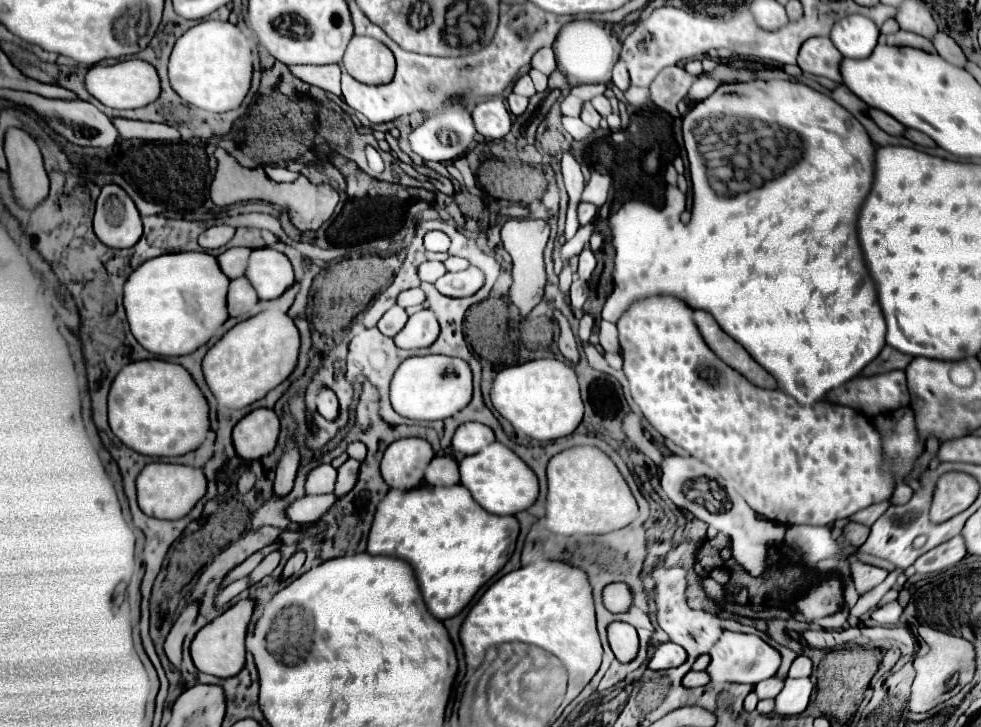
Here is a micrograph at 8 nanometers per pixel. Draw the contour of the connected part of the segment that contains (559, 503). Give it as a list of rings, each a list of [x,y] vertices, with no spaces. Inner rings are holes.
[[[596,446],[568,448],[548,462],[546,526],[560,536],[608,534],[638,518],[638,502],[616,464]]]

